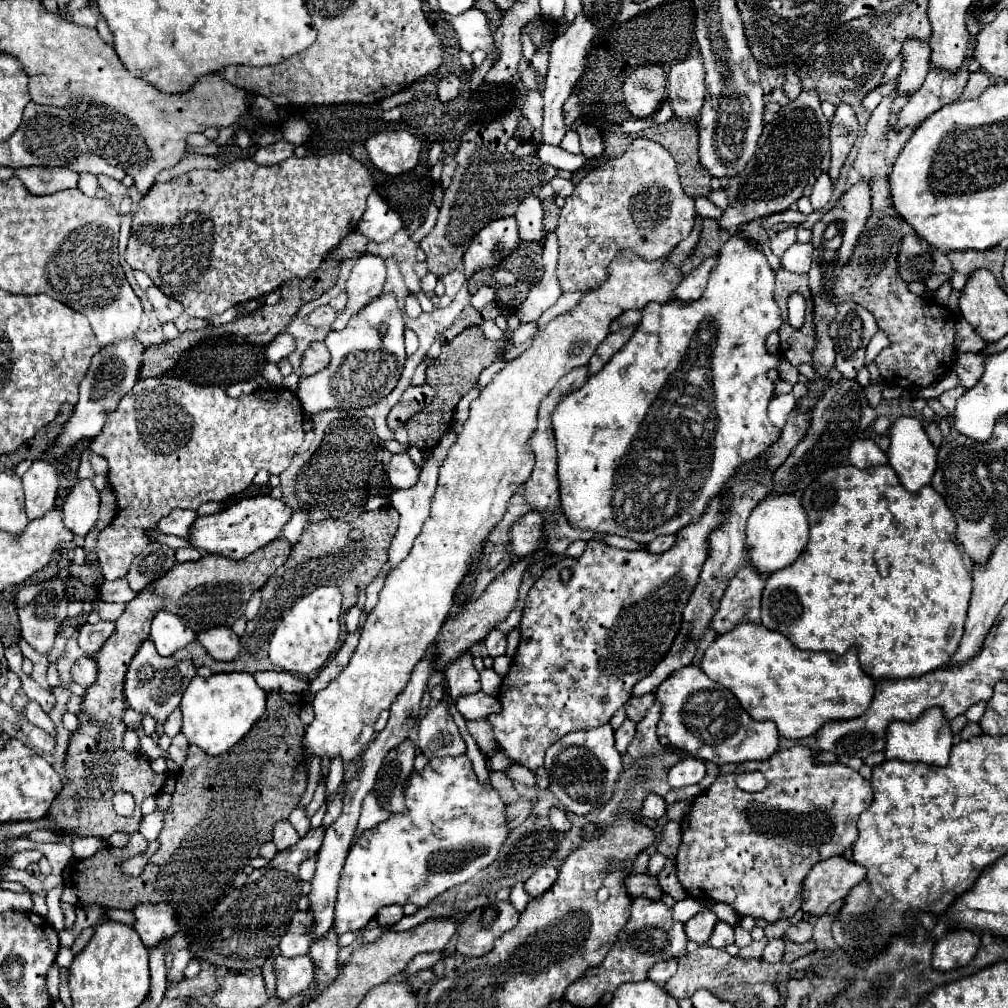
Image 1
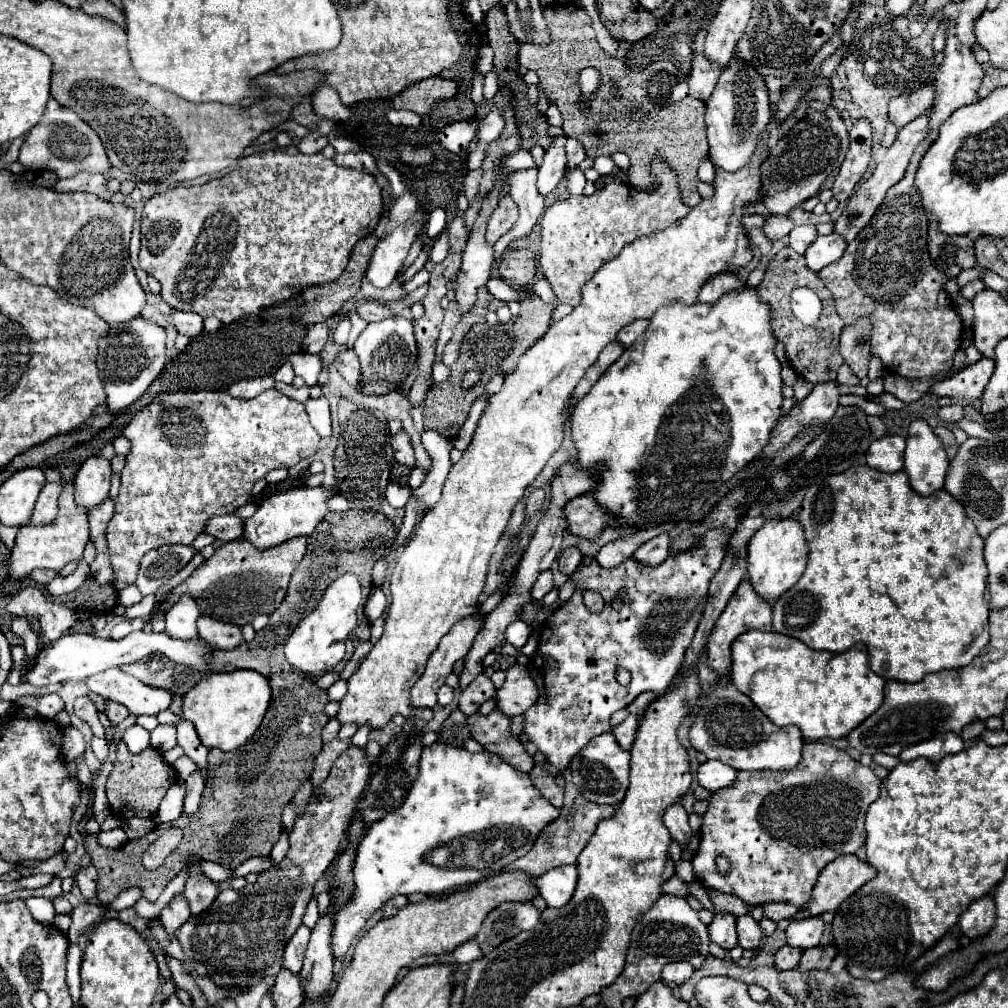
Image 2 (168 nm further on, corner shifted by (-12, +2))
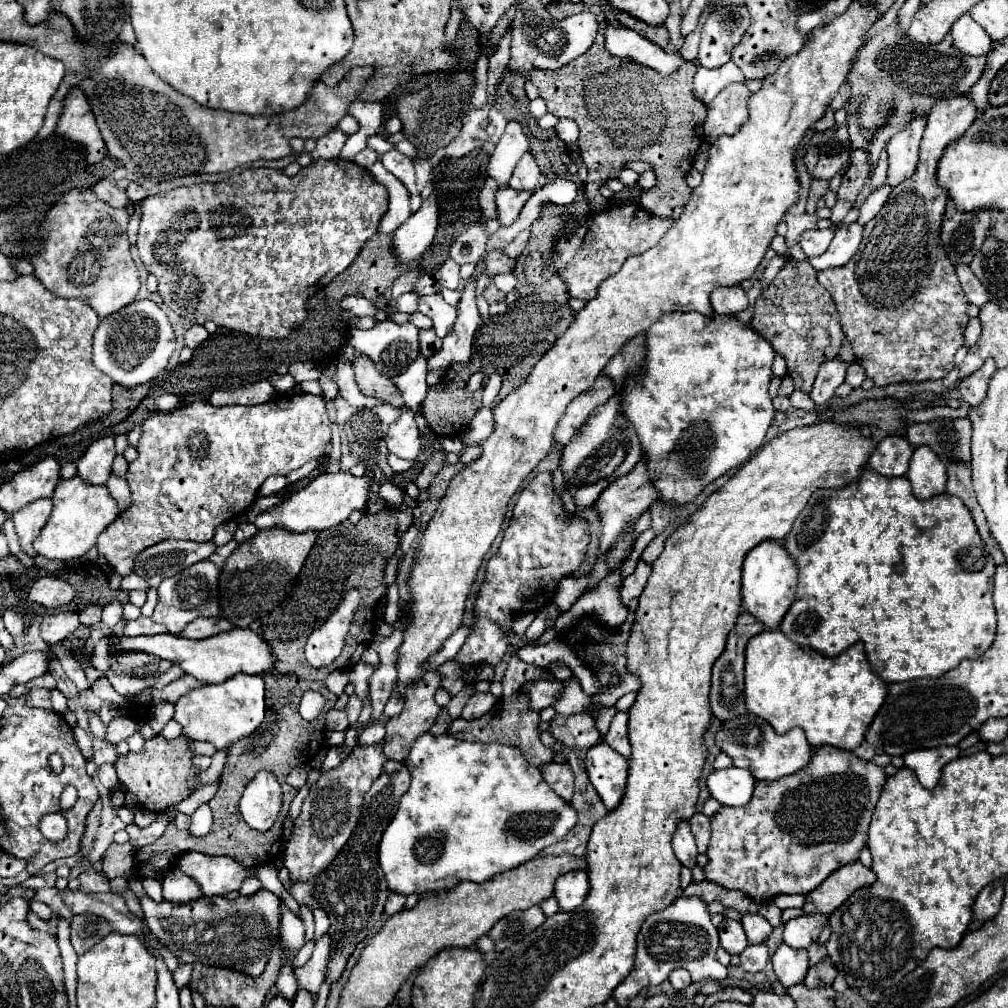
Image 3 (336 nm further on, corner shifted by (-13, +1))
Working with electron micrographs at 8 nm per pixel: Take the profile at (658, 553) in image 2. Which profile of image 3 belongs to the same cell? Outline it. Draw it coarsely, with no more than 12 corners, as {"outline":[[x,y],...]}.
{"outline":[[638,560],[624,580],[622,604],[642,594],[652,566]]}

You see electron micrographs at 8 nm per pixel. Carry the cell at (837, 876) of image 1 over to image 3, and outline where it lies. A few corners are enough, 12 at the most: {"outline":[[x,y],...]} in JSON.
{"outline":[[850,862],[806,896],[806,914],[832,914],[852,892],[876,882]]}

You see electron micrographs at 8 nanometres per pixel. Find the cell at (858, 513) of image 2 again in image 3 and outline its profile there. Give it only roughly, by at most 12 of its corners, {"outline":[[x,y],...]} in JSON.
{"outline":[[870,468],[816,490],[778,628],[878,678],[994,640],[996,564],[956,496]]}

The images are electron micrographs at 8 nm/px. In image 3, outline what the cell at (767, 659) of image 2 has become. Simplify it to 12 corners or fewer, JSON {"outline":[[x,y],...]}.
{"outline":[[748,642],[748,710],[854,750],[888,694],[862,642],[836,658]]}

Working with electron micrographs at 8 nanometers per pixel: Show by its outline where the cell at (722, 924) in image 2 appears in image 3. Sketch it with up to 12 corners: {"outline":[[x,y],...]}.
{"outline":[[722,920],[720,946],[740,954],[748,946],[738,920]]}

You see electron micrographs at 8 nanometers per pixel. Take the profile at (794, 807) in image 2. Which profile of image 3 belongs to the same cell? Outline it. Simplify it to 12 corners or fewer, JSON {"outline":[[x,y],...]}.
{"outline":[[828,744],[712,814],[706,880],[764,904],[858,860],[886,784]]}

